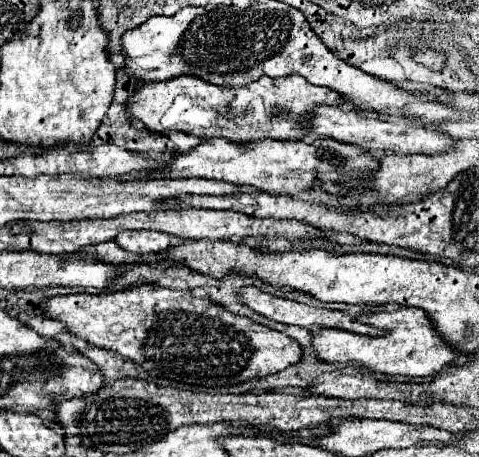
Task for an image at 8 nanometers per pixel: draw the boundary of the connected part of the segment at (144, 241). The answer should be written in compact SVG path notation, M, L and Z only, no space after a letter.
M121 231L115 241L119 247L125 251L137 253L137 255L147 255L147 253L159 253L169 249L171 235L161 233L161 231Z

